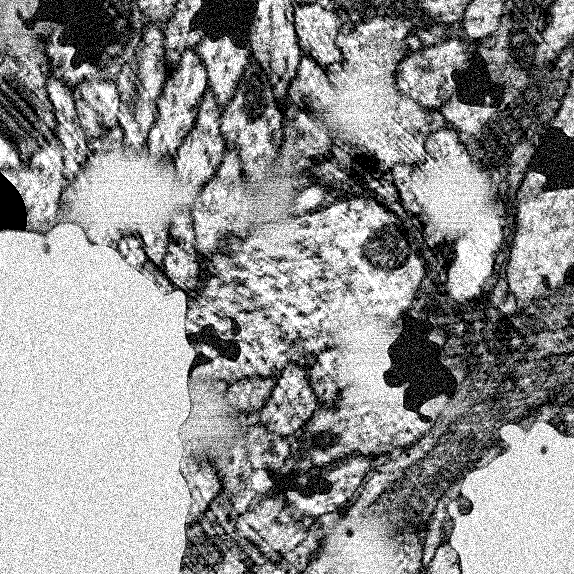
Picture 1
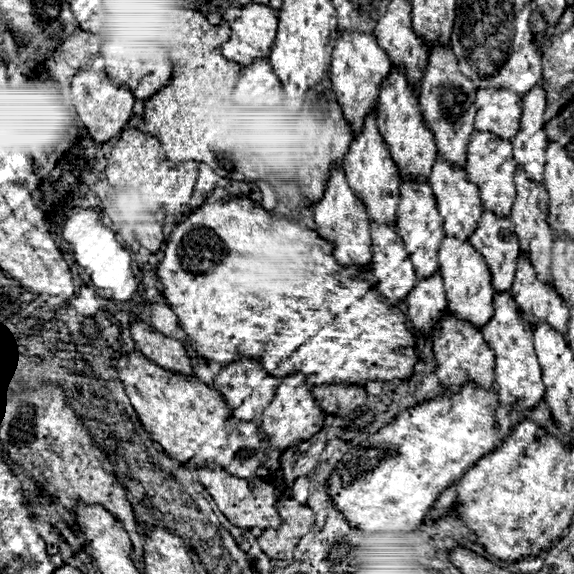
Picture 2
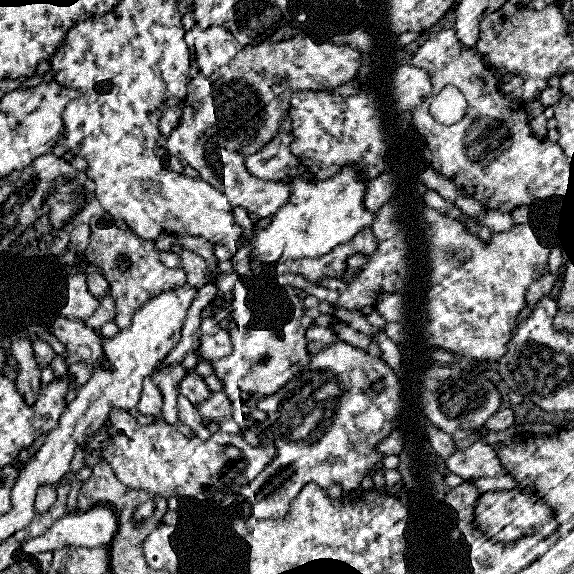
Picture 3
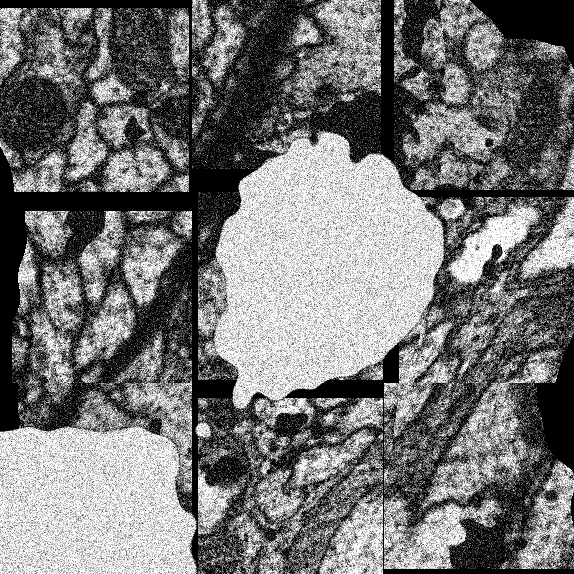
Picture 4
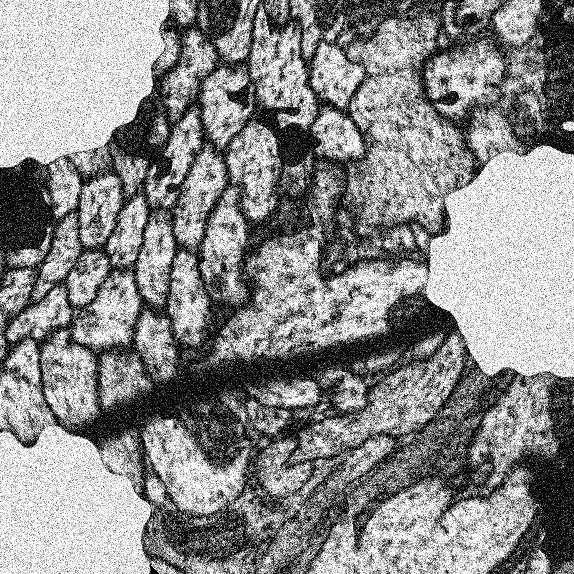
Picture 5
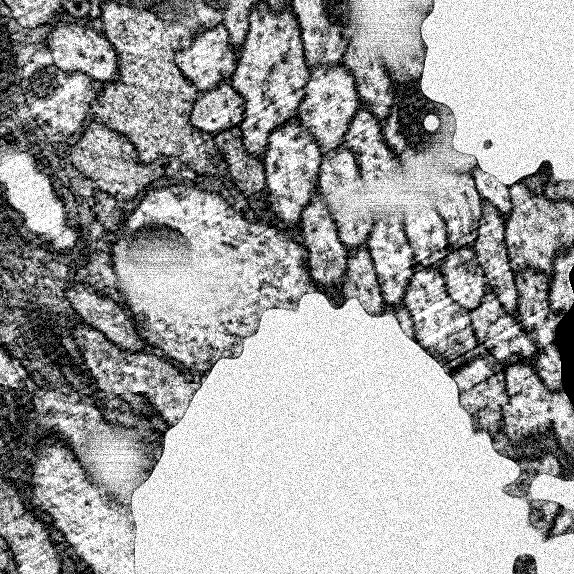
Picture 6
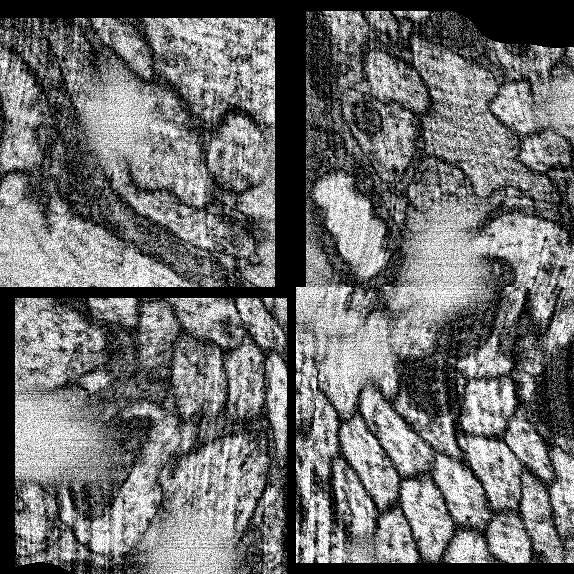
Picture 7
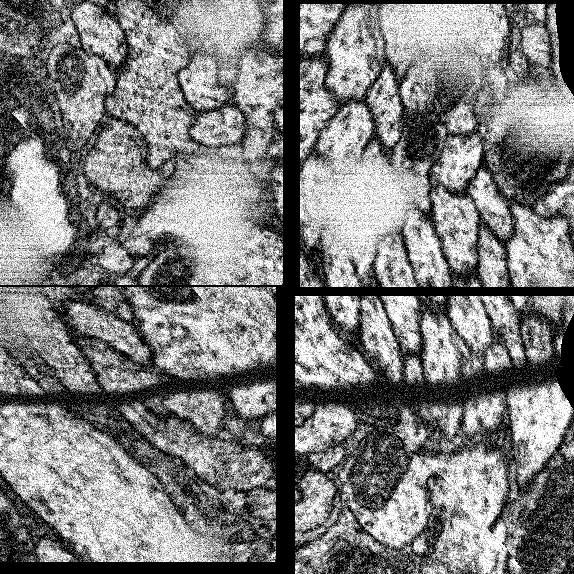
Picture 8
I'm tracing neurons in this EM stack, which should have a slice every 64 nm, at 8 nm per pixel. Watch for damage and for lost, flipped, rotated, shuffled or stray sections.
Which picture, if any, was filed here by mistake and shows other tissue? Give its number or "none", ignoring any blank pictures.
3

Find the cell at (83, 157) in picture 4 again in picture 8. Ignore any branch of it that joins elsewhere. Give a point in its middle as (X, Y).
(492, 208)

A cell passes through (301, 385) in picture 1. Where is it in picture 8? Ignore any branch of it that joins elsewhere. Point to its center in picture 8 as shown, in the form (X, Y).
(333, 422)

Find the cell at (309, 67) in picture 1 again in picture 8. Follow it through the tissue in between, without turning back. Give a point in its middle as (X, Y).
(224, 127)

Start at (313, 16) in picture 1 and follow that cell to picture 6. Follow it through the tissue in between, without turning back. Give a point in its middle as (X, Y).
(210, 62)

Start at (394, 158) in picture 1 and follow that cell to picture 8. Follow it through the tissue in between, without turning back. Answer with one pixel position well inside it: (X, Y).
(149, 91)

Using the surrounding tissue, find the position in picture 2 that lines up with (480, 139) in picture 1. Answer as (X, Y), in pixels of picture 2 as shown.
(98, 148)

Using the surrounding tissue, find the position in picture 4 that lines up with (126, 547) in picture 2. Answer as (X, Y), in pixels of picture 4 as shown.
(421, 535)

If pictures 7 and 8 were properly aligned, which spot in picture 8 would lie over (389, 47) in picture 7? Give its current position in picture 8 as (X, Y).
(101, 5)

